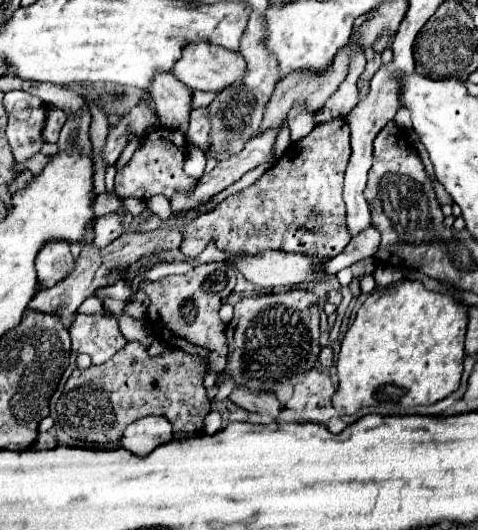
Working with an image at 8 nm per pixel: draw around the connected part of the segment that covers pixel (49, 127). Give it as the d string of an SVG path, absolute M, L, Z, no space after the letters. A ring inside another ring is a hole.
M48 108L48 120L46 120L46 142L56 144L58 134L66 122L66 116L58 108Z

